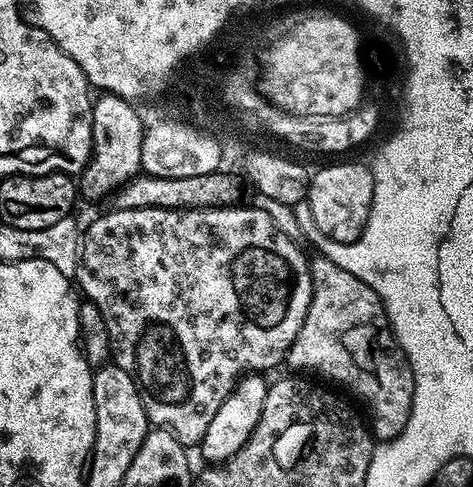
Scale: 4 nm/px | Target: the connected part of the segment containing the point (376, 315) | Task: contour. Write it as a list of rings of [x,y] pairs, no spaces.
[[[317,255],[315,259],[310,264],[310,306],[302,330],[298,330],[298,338],[294,338],[288,351],[287,367],[297,368],[292,370],[300,374],[317,372],[341,384],[346,391],[353,391],[368,407],[372,418],[370,430],[375,439],[380,442],[393,440],[402,434],[412,409],[414,378],[408,359],[396,344],[376,291],[326,257]]]

